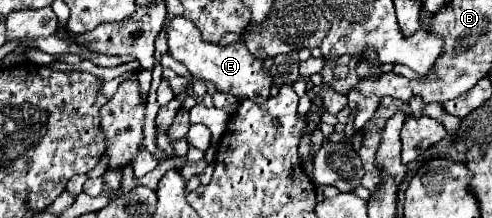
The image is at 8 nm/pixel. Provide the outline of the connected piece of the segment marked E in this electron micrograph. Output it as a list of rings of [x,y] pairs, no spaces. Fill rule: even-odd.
[[[183,16],[171,18],[171,22],[167,26],[167,42],[169,42],[169,54],[175,60],[183,62],[195,78],[213,82],[219,92],[231,94],[235,98],[249,98],[255,104],[263,104],[269,98],[273,78],[271,78],[269,70],[263,66],[263,62],[259,58],[255,58],[243,42],[235,42],[231,46],[203,42],[197,26],[193,26],[193,22],[185,20]]]

